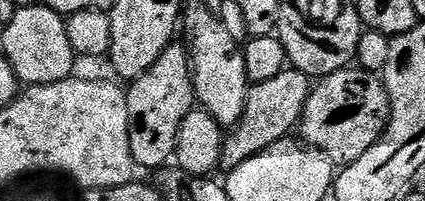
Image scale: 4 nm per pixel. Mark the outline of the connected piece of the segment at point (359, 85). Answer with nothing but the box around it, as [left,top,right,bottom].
[298,66,388,166]

